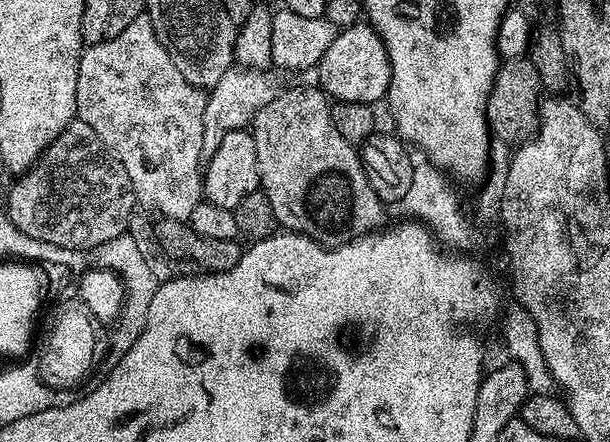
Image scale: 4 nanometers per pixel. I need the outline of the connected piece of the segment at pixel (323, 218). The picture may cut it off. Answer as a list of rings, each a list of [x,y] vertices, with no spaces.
[[[290,88],[287,92],[286,89],[279,91],[278,96],[272,98],[272,102],[265,104],[255,114],[252,121],[252,135],[256,142],[256,162],[260,170],[260,191],[266,195],[268,202],[272,202],[272,210],[276,214],[279,225],[283,229],[299,232],[302,236],[312,238],[317,244],[337,246],[339,244],[346,244],[349,240],[357,240],[360,236],[369,236],[377,233],[381,229],[378,227],[386,220],[387,209],[384,207],[381,198],[376,194],[376,190],[372,190],[372,186],[364,174],[364,166],[362,165],[359,149],[353,144],[344,142],[344,138],[340,138],[340,133],[336,131],[336,126],[332,126],[331,101],[328,99],[327,93],[323,92],[318,88]]]

